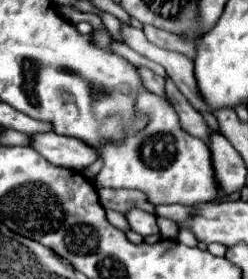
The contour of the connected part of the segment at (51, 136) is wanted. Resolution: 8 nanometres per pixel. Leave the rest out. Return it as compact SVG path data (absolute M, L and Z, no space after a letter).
M54 131L34 133L30 139L30 145L52 165L60 165L74 171L86 169L100 157L92 147L88 147L80 139L62 137L62 135L56 135Z

